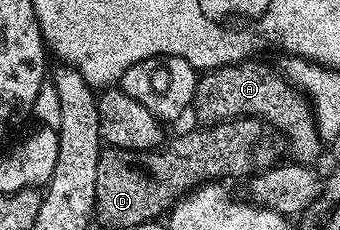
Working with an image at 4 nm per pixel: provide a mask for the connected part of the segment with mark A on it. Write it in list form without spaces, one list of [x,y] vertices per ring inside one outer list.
[[[262,61],[230,63],[226,67],[215,67],[205,72],[198,80],[192,104],[193,114],[198,114],[197,122],[213,125],[243,117],[260,119],[285,140],[289,154],[291,151],[294,154],[291,156],[297,162],[313,164],[313,159],[324,147],[324,141],[318,136],[318,125],[314,121],[314,108],[310,106],[310,100],[297,87],[286,89],[291,82],[285,74],[277,75],[268,64],[258,62]]]

